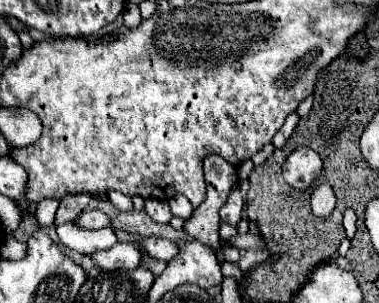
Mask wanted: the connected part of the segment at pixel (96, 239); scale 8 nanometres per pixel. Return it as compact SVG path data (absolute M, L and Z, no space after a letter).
M74 220L60 224L56 228L56 232L60 236L60 244L64 244L66 248L80 252L80 254L92 254L98 250L108 250L110 246L114 246L118 242L118 238L114 238L112 228L88 230L88 228L78 226Z

